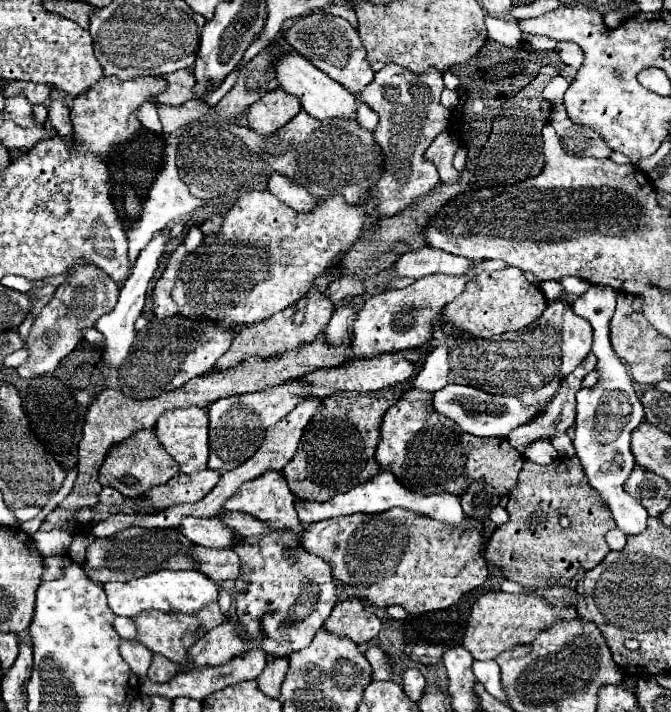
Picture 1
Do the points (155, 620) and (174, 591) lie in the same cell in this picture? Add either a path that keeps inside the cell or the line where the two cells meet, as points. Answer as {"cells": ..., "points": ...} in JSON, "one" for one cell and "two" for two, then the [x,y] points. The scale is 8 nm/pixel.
{"cells":"two","points":[[132,618],[139,615],[140,612],[152,610],[163,611],[163,613],[183,612],[192,615],[205,605],[217,602]]}

